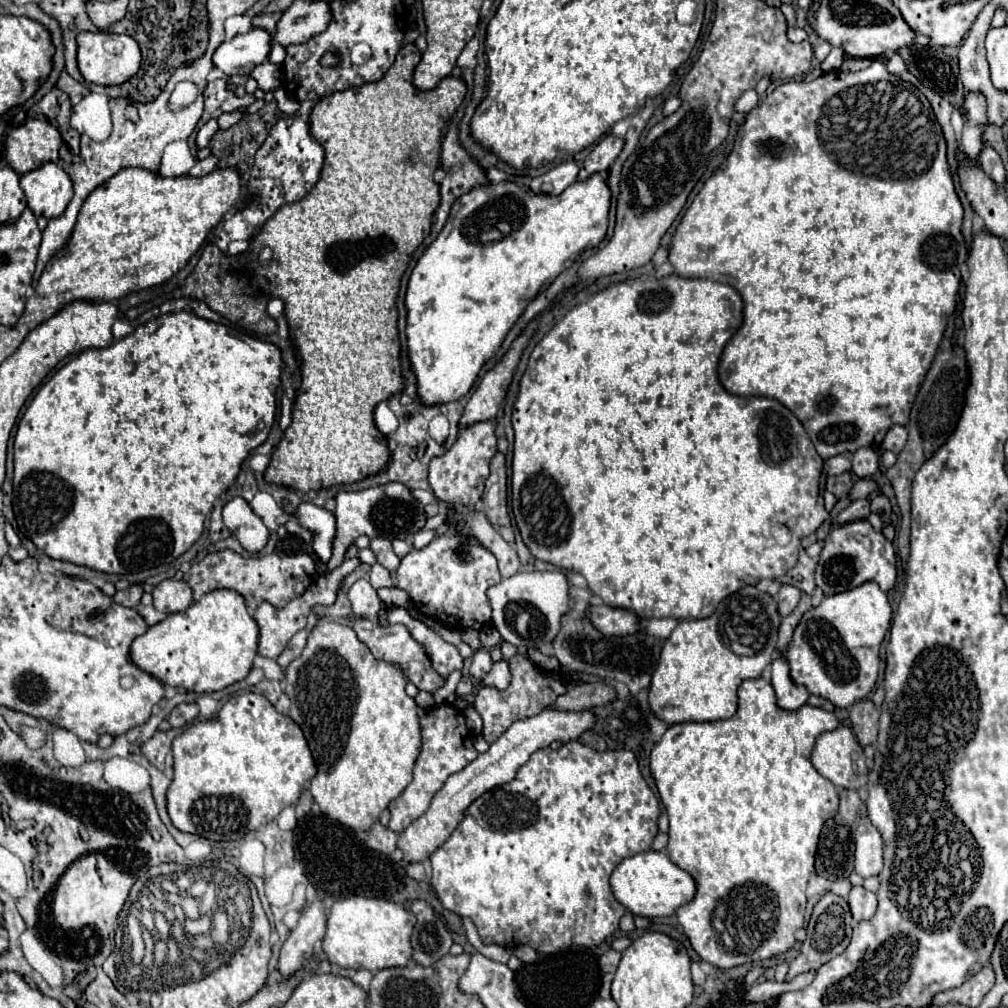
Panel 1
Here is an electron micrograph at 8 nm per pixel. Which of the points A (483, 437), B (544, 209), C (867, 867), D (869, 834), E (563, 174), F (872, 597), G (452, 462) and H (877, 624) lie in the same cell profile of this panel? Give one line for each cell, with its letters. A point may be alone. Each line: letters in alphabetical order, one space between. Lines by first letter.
A G
B
C D
E
F H

